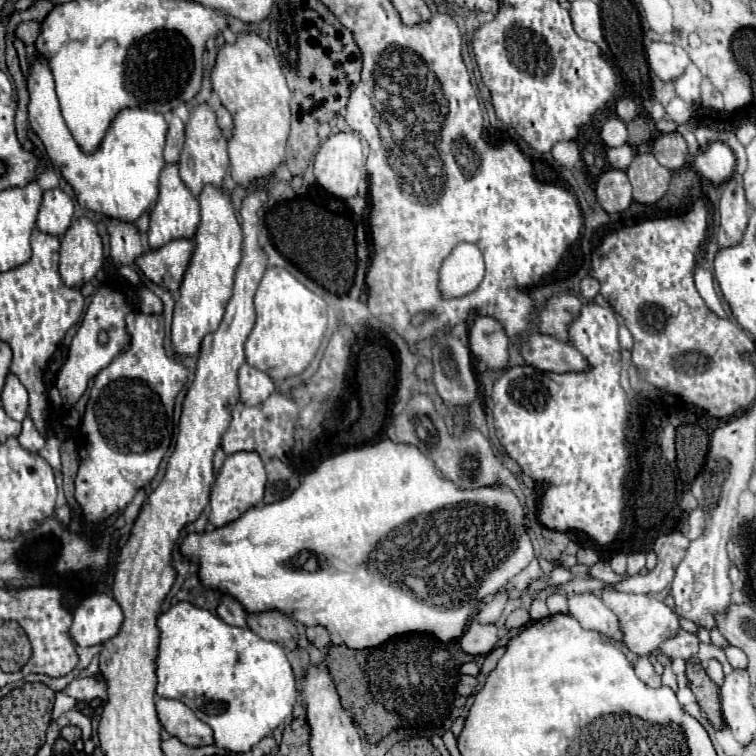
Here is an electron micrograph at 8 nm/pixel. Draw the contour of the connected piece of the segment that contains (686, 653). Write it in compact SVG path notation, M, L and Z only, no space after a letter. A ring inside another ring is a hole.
M680 628L676 636L672 636L672 638L668 638L668 640L662 642L660 650L662 650L670 660L674 660L674 658L684 658L684 660L688 660L688 658L692 658L692 656L698 652L698 644L700 644L698 634Z

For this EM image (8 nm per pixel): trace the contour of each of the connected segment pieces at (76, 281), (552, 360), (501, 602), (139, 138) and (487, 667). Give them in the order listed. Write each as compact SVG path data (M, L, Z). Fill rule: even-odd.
M82 216L60 238L60 276L66 286L80 288L90 282L104 264L104 244L96 222Z
M532 334L520 346L520 354L526 364L544 372L580 372L588 368L578 350L574 350L568 342L560 342L552 336Z
M500 590L496 596L492 596L486 604L484 604L484 608L478 612L478 622L490 622L490 624L494 624L498 618L500 618L500 614L502 614L502 610L506 608L506 604L508 604L508 592L506 590Z
M34 52L34 60L30 62L26 84L28 84L28 94L30 94L30 102L28 102L30 128L44 142L50 162L54 164L54 168L58 168L62 172L64 180L72 186L80 206L94 210L94 212L100 212L100 214L106 214L106 216L116 218L116 220L134 222L142 212L146 212L156 202L158 186L160 186L158 178L160 178L160 170L164 168L162 150L164 150L164 138L166 138L166 120L160 112L148 112L144 108L124 108L124 110L120 110L116 114L116 118L112 120L112 124L110 124L104 140L100 142L100 146L92 154L86 154L74 142L68 126L64 124L64 118L60 114L60 106L58 106L58 98L56 98L56 92L54 92L52 70L50 70L48 60L40 52Z
M494 648L494 650L486 656L486 660L484 660L482 668L480 668L480 674L486 676L486 674L496 666L496 662L502 658L502 654L504 654L504 648Z

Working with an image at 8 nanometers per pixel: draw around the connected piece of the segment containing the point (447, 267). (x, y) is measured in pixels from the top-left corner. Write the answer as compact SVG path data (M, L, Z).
M458 244L440 268L438 290L444 300L474 292L484 278L484 258L474 244Z

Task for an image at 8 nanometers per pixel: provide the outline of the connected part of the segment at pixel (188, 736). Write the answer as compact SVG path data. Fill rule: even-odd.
M158 698L156 712L164 730L170 736L180 738L184 744L190 744L190 746L212 744L214 738L212 738L210 726L202 724L184 702L172 700L172 698Z

